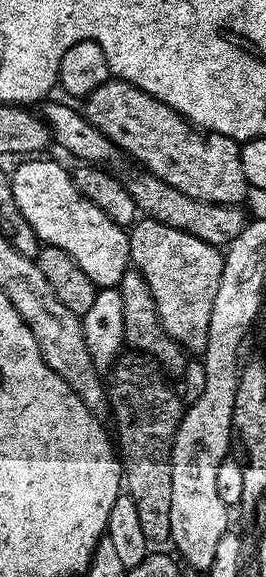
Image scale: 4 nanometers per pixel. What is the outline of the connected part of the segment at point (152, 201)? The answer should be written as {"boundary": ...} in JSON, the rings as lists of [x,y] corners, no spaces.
{"boundary":[[[134,168],[130,175],[125,175],[124,181],[128,196],[136,200],[139,211],[145,217],[160,224],[168,224],[168,228],[180,228],[180,232],[188,232],[188,236],[196,236],[196,240],[204,240],[213,246],[225,248],[247,226],[248,216],[242,211],[241,205],[225,206],[204,200],[192,200],[192,196],[184,196],[184,192],[172,188],[172,184],[164,184],[164,180],[160,180],[145,168]]]}

